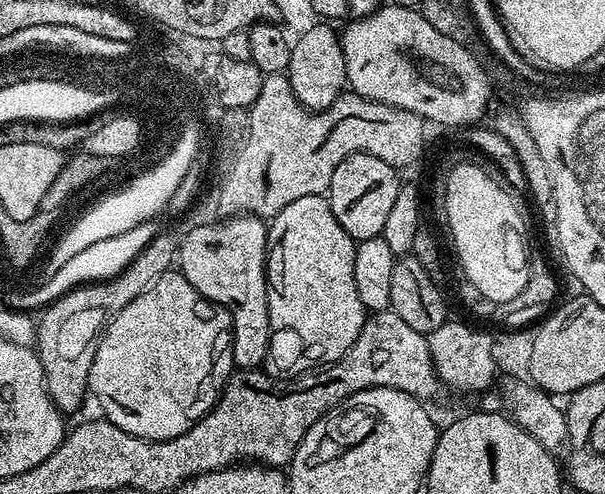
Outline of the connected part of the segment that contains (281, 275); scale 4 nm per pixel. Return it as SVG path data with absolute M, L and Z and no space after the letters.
M312 195L311 197L299 197L299 201L291 201L291 205L287 205L278 215L274 215L267 227L267 254L265 256L265 283L267 285L267 301L269 302L269 326L274 332L285 331L285 336L274 334L271 339L274 348L282 347L285 351L293 354L293 359L297 363L301 363L305 359L305 355L310 359L310 364L324 365L334 363L339 357L343 357L343 353L347 353L347 349L351 349L351 345L355 345L355 341L359 337L359 333L363 329L367 318L367 312L363 301L359 301L359 293L355 290L355 249L357 243L353 238L345 232L343 225L339 225L339 221L335 221L335 213L331 213L331 205L325 195Z

